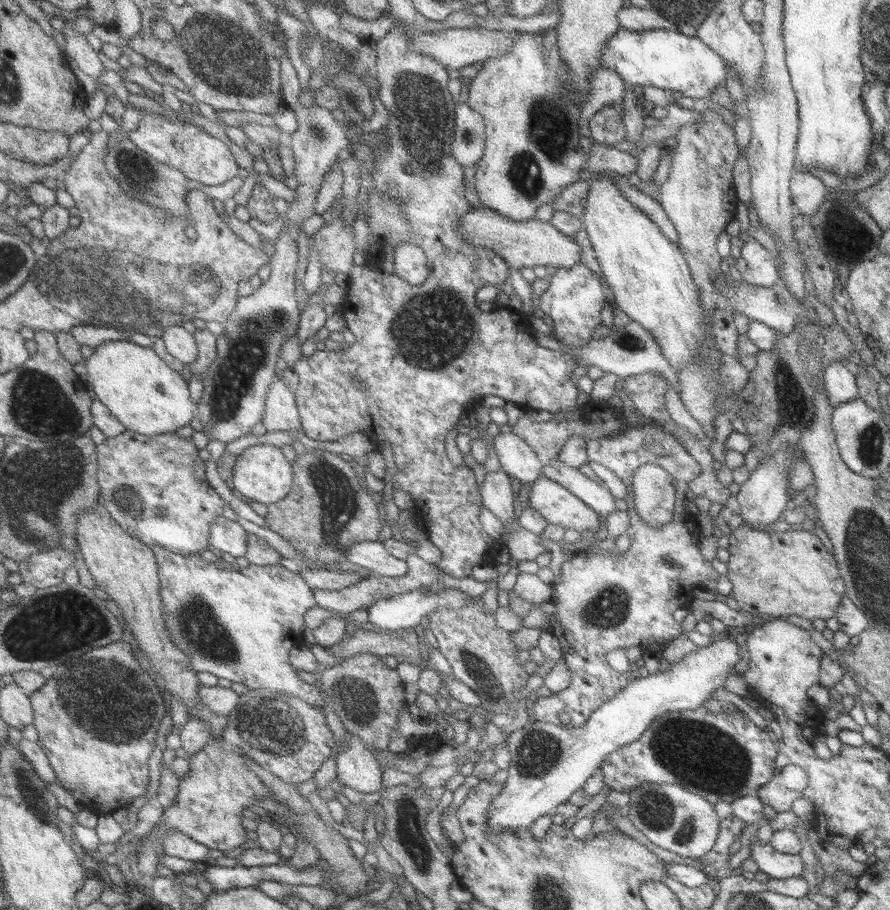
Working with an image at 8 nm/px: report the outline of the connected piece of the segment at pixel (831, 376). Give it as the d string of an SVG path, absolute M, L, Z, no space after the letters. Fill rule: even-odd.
M840 362L826 364L822 377L830 407L857 397L856 380Z

